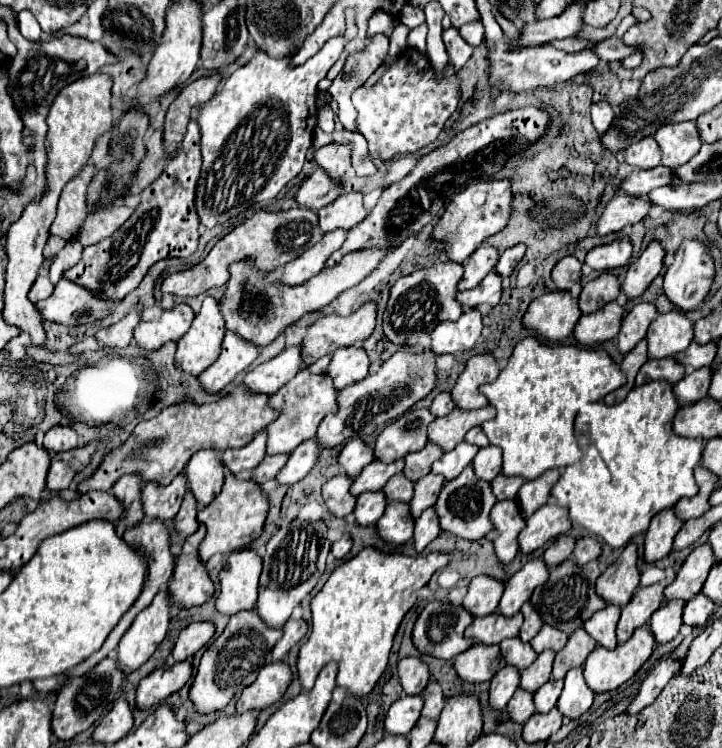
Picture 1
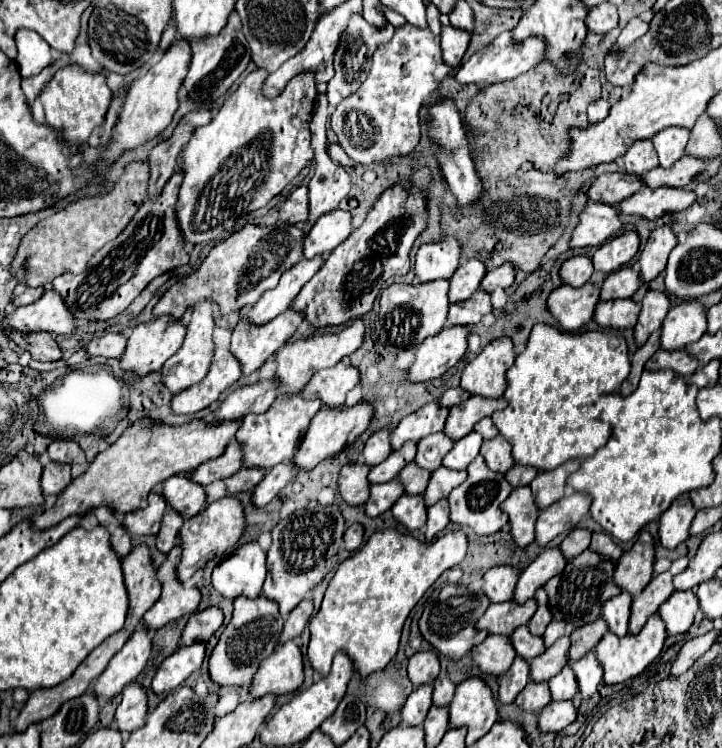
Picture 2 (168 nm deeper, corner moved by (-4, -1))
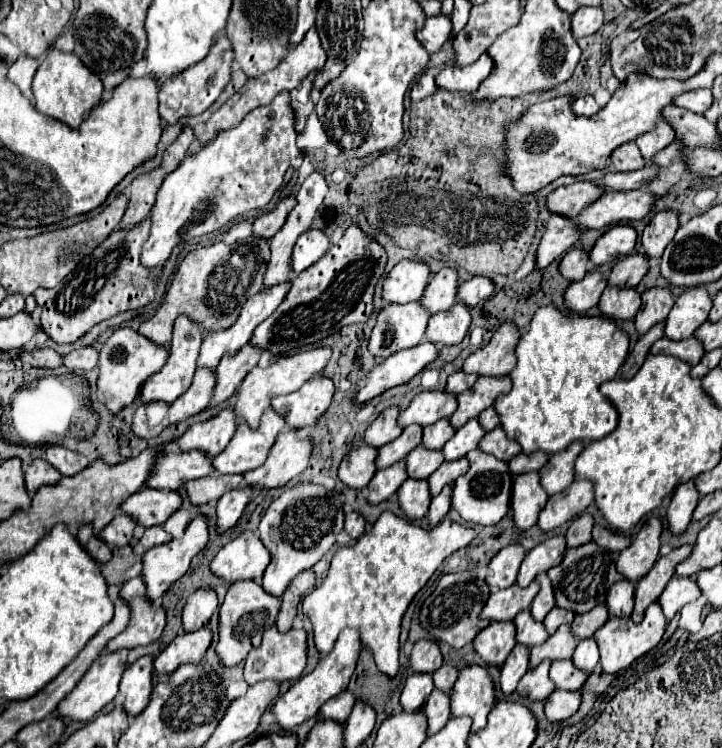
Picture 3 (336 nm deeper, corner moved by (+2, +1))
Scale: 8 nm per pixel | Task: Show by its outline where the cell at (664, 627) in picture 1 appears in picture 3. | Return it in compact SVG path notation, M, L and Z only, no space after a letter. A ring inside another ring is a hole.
M673 577L671 583L665 587L665 591L659 597L659 603L663 607L665 617L671 621L675 617L675 613L685 607L687 603L695 601L701 595L701 589L697 587L697 577Z

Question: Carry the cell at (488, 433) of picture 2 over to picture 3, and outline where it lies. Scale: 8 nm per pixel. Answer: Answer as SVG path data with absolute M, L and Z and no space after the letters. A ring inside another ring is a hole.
M489 407L485 409L481 415L479 415L479 423L485 427L485 431L491 431L499 425L499 415L495 411L495 407Z

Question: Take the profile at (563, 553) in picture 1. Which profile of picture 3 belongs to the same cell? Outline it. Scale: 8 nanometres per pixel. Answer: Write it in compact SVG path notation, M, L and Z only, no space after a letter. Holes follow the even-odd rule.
M589 513L579 515L567 529L567 547L579 547L591 541L591 529L593 529L593 517Z

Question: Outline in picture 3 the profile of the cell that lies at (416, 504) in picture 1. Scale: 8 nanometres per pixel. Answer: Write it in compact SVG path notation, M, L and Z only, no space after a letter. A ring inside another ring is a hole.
M461 457L457 461L445 461L427 481L431 485L431 495L435 497L447 483L453 483L457 477L461 477L463 473L467 473L469 469L469 459Z

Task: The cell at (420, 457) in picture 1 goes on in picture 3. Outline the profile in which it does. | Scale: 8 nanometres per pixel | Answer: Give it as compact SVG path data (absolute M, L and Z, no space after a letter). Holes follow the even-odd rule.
M443 417L437 423L423 429L423 443L421 445L429 447L429 449L441 449L453 437L453 433L455 433L455 429L451 427L449 419Z

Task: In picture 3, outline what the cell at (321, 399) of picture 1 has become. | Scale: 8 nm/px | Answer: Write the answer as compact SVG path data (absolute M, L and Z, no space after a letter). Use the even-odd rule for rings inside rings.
M273 411L263 413L257 429L249 429L245 427L245 423L239 423L225 451L217 455L217 459L213 459L215 471L223 475L233 475L257 469L265 461L273 439L283 427L285 423L281 423L281 415L273 415Z

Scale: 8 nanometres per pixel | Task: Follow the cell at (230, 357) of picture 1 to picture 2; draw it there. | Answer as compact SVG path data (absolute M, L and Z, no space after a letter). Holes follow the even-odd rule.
M221 347L215 349L215 357L207 377L199 385L193 385L191 389L185 389L183 393L175 395L173 411L181 415L209 407L239 377L241 377L241 363L235 359L235 355L229 349L221 349Z

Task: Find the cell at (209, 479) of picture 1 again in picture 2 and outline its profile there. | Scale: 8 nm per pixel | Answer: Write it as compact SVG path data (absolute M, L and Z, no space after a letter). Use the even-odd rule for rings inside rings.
M189 473L175 475L163 483L161 489L167 503L183 517L193 517L207 505L207 493L203 485L197 485Z

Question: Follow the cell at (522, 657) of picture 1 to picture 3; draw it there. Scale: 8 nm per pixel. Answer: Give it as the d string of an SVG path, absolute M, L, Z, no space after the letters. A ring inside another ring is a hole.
M525 609L515 617L515 625L517 625L517 641L525 647L535 647L547 641L549 633L545 629L545 625L541 621L535 621L531 617L531 611Z

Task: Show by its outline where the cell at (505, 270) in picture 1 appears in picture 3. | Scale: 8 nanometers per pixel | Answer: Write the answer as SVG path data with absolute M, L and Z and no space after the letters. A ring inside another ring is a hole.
M473 277L465 283L459 283L457 287L457 297L467 307L475 307L479 301L491 297L491 293L493 293L493 281L487 277Z

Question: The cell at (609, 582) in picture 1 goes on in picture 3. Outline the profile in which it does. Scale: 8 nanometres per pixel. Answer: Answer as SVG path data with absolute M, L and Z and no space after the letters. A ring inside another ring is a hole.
M651 517L637 533L633 543L621 551L617 559L617 569L623 573L623 577L637 583L653 567L659 555L661 531L663 531L661 517Z

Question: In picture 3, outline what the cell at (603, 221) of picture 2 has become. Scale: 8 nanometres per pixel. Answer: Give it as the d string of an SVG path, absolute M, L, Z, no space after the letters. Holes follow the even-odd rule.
M561 215L551 217L545 225L545 233L537 245L535 253L535 269L545 269L565 251L569 251L579 239L577 227L573 227L573 219L561 219Z

